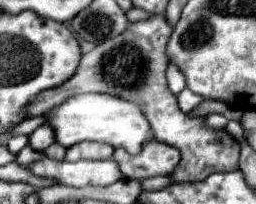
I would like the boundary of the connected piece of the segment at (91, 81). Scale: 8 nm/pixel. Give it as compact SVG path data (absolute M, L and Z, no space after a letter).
M150 16L148 20L134 22L122 32L120 36L108 38L106 42L98 44L92 52L82 56L82 62L76 70L76 74L64 82L58 88L46 90L36 98L32 106L26 108L28 116L42 116L48 110L54 108L54 104L62 104L70 96L86 94L86 92L106 92L124 96L130 102L136 102L144 116L148 118L154 138L158 142L170 144L182 152L182 160L178 164L178 170L174 170L170 176L174 180L204 180L214 172L230 172L238 170L238 156L240 146L238 142L224 130L212 130L204 124L204 118L190 118L186 116L176 102L176 96L168 90L166 84L166 44L172 34L172 26L166 22L166 16Z

